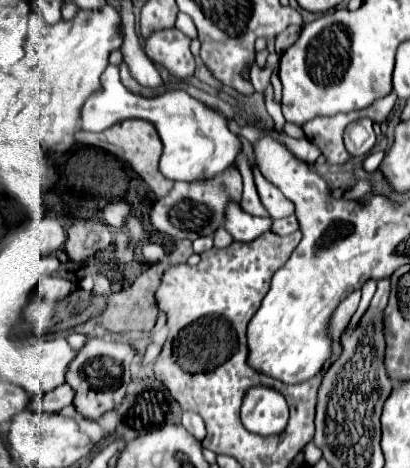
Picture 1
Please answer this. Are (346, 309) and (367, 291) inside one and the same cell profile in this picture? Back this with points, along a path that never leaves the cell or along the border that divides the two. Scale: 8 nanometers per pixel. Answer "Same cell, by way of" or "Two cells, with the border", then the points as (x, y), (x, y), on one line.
Two cells, with the border (348, 328), (349, 322), (351, 321), (353, 314), (356, 314), (357, 308), (360, 304), (360, 290)

